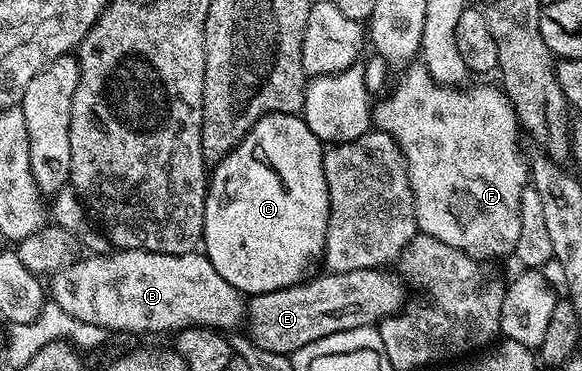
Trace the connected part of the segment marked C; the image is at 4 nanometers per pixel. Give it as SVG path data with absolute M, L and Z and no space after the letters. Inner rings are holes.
M269 113L244 139L213 166L206 186L202 245L206 257L220 271L220 279L243 295L257 295L301 285L325 258L330 200L324 179L323 142L296 113Z

